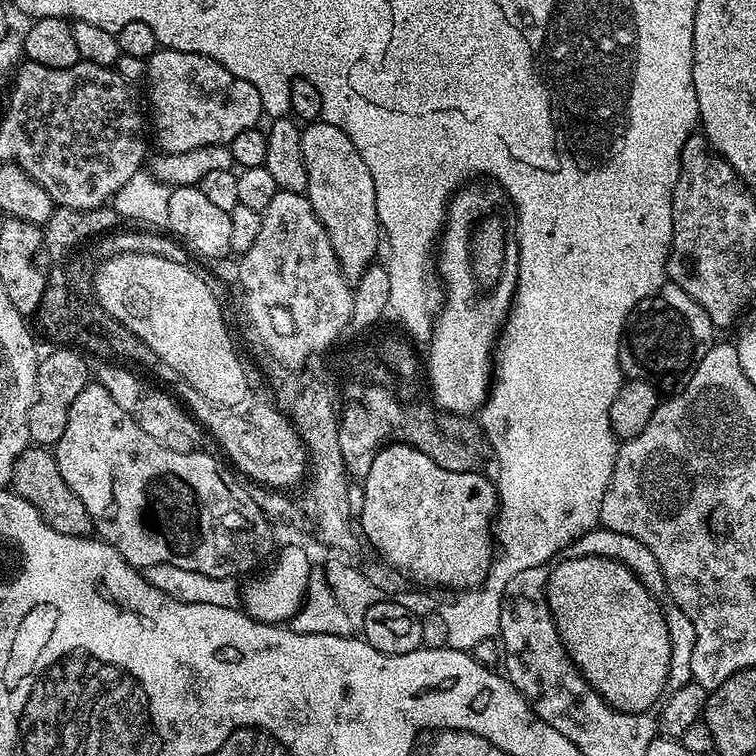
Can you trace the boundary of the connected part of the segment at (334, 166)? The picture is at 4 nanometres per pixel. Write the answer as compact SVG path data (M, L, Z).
M309 123L300 133L300 141L302 158L306 162L308 201L330 238L330 246L334 246L340 268L349 281L355 282L374 263L376 251L382 248L374 178L370 178L370 170L366 162L362 162L362 154L354 150L354 142L350 142L338 126Z

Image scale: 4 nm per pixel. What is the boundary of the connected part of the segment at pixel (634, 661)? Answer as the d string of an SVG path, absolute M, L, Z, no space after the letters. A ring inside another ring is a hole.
M572 554L569 560L561 559L561 564L553 563L548 573L548 585L546 586L546 598L550 606L550 614L556 623L560 640L564 643L564 648L568 656L575 662L575 666L586 678L588 684L592 683L592 676L598 674L598 664L602 656L596 656L596 638L598 646L604 648L604 638L610 640L608 648L616 648L618 654L610 654L610 700L622 700L630 704L618 704L620 712L634 713L641 715L647 713L649 708L657 699L661 699L664 689L667 687L669 666L670 666L670 640L669 628L666 626L664 611L660 609L659 599L627 568L624 564L619 564L611 555L600 556L601 554ZM594 628L612 628L610 634L604 630L598 630L594 634ZM616 628L626 628L620 634Z

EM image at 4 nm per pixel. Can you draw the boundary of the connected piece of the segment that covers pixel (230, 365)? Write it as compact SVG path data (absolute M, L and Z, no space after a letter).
M118 254L107 257L104 265L95 269L95 301L108 316L120 320L135 336L142 336L152 349L176 368L183 383L200 384L212 402L227 400L227 408L234 406L239 394L244 392L244 376L238 370L237 346L232 345L232 336L224 329L224 312L216 305L217 293L209 288L207 279L202 278L186 264L175 264L165 256L143 256L142 254Z

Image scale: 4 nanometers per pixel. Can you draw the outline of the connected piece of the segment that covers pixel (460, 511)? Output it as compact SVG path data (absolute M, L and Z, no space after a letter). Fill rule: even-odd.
M393 442L385 444L381 448L370 466L370 474L362 477L362 484L364 484L364 494L362 493L361 510L358 515L358 528L363 539L365 536L372 543L370 544L371 551L381 551L382 554L386 554L390 562L399 564L400 568L404 568L404 572L408 572L417 579L439 581L447 585L460 585L471 583L480 577L482 568L488 564L488 545L494 541L494 513L498 508L498 503L496 504L498 489L491 479L487 480L480 472L442 470L442 466L438 466L438 462L434 462L434 458L426 458L426 454L422 454L422 450L412 447L411 444Z

